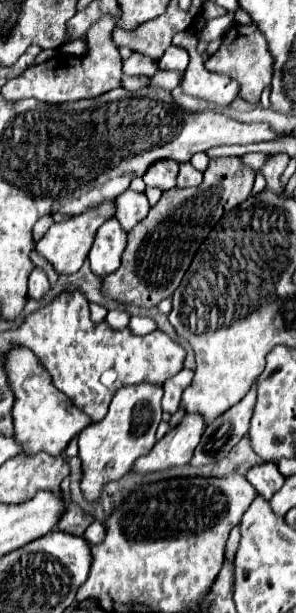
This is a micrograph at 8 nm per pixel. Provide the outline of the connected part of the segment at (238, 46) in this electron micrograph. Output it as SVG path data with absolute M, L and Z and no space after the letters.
M235 24L225 36L221 48L205 60L205 68L217 74L225 74L235 78L241 84L239 96L245 98L247 102L259 102L259 96L267 84L271 84L271 74L273 74L273 58L267 52L267 42L263 40L263 34L259 32L257 24L251 26L241 26Z

